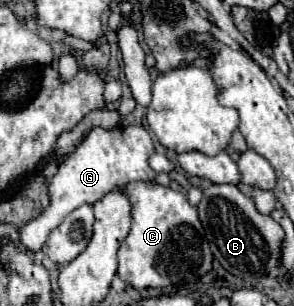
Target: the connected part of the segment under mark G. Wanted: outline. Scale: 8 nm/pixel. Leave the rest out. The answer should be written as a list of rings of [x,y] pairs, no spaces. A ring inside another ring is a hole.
[[[141,125],[129,127],[93,127],[79,147],[65,155],[59,163],[59,171],[49,183],[49,199],[51,205],[37,217],[27,223],[19,233],[19,243],[31,251],[39,251],[41,245],[47,241],[47,235],[53,227],[57,227],[71,211],[81,205],[93,205],[103,195],[117,191],[121,185],[131,181],[153,181],[155,171],[149,167],[149,157],[155,153],[153,139],[149,131]]]

